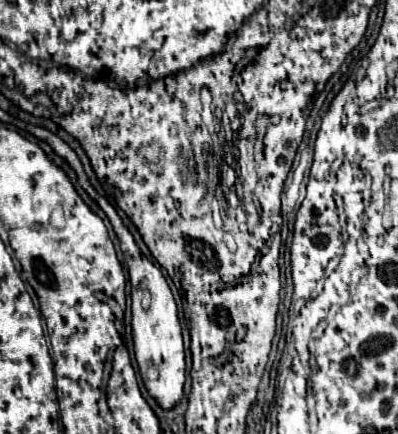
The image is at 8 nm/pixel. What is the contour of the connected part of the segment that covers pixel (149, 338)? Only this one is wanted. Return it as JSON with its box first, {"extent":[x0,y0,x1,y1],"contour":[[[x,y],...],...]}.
{"extent":[19,124,185,410],"contour":[[[19,124],[19,128],[27,130],[29,134],[37,136],[39,140],[45,140],[51,150],[61,156],[77,174],[77,182],[79,186],[99,204],[99,208],[107,214],[119,244],[121,244],[121,252],[123,252],[123,260],[129,268],[129,280],[131,280],[131,310],[133,310],[133,344],[135,344],[135,360],[139,366],[139,374],[141,380],[147,388],[147,392],[153,396],[153,400],[163,408],[163,410],[171,410],[175,408],[181,398],[183,398],[183,386],[185,386],[185,350],[183,350],[183,340],[181,340],[181,324],[177,318],[177,306],[171,294],[171,288],[167,286],[161,270],[147,258],[143,256],[143,252],[139,250],[139,246],[135,244],[133,236],[129,234],[129,230],[125,228],[125,224],[121,222],[121,218],[117,216],[115,208],[103,198],[99,196],[93,186],[89,184],[83,166],[79,162],[79,158],[75,156],[75,152],[53,132],[45,130],[45,128],[37,128],[37,126],[29,126],[29,124]]]}

